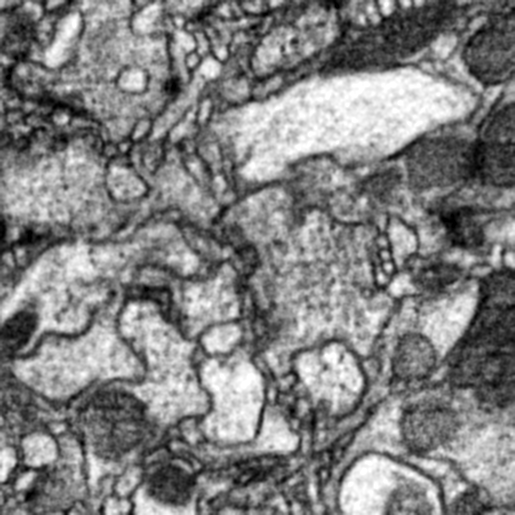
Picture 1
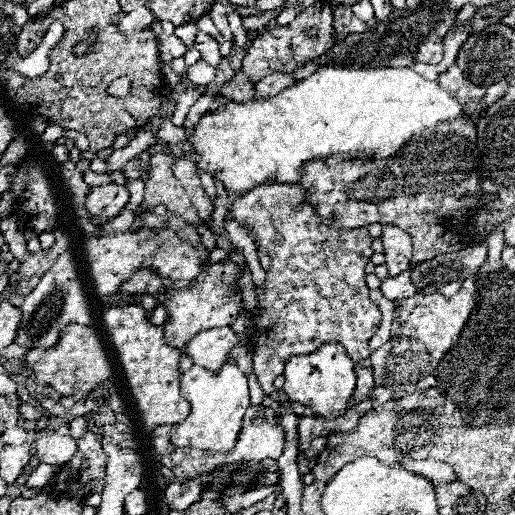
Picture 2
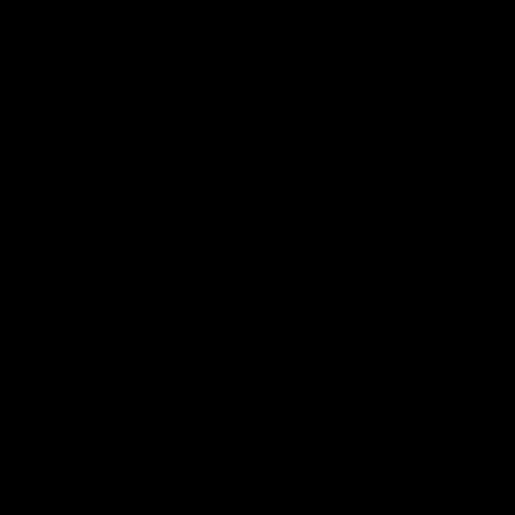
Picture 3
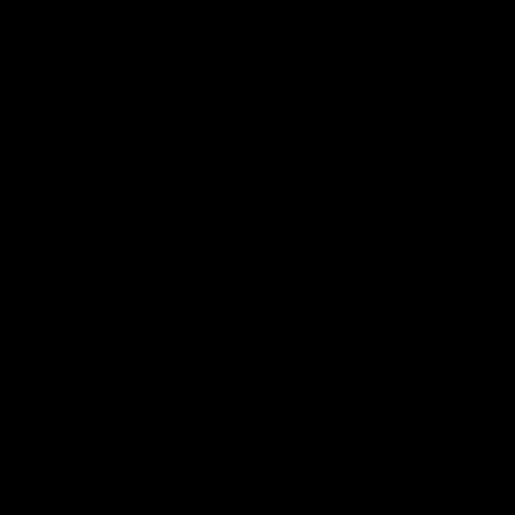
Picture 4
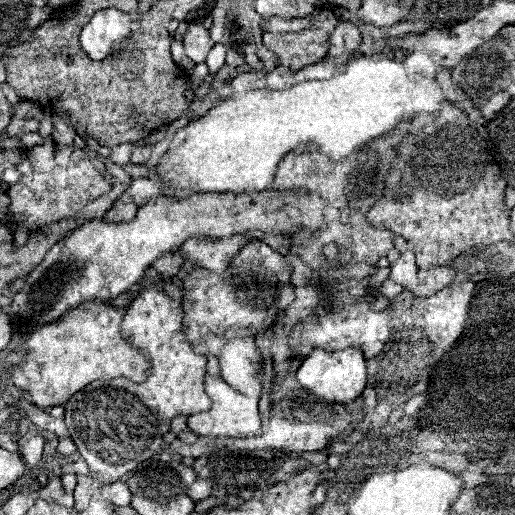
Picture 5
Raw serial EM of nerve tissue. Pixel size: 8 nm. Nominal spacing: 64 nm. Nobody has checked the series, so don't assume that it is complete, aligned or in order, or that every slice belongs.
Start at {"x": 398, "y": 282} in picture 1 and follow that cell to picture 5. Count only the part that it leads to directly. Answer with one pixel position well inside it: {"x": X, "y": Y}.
{"x": 430, "y": 281}

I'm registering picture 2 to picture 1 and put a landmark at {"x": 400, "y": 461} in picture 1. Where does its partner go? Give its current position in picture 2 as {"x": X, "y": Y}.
{"x": 391, "y": 464}

